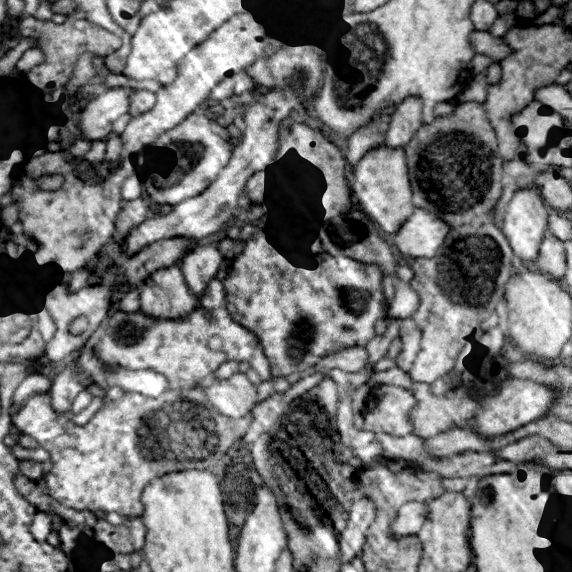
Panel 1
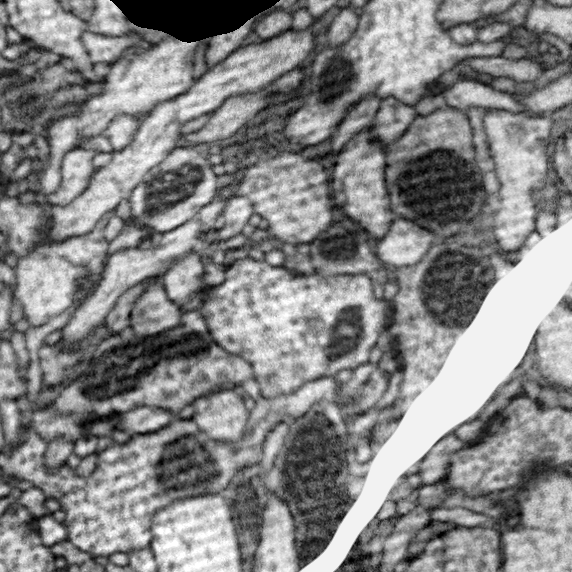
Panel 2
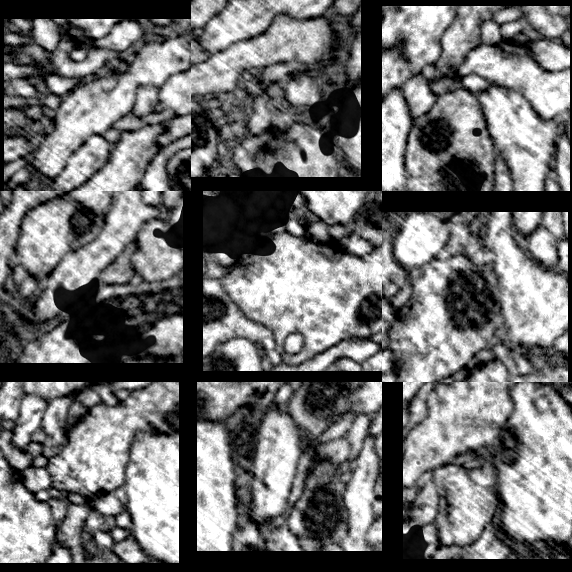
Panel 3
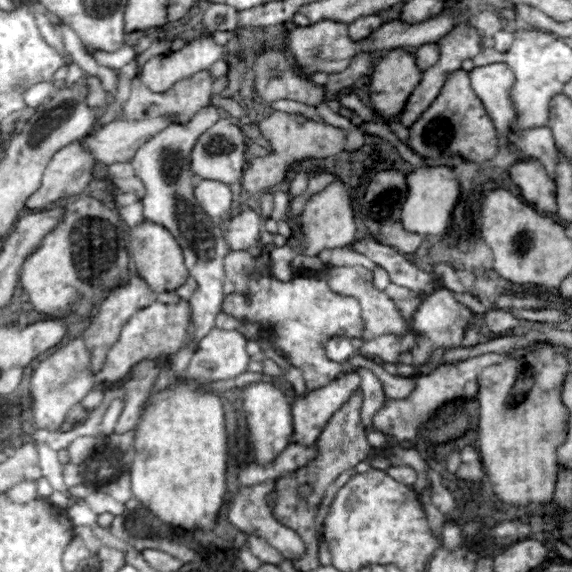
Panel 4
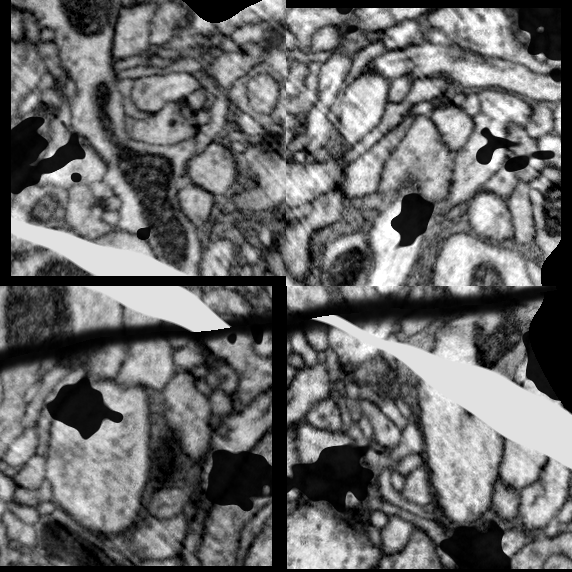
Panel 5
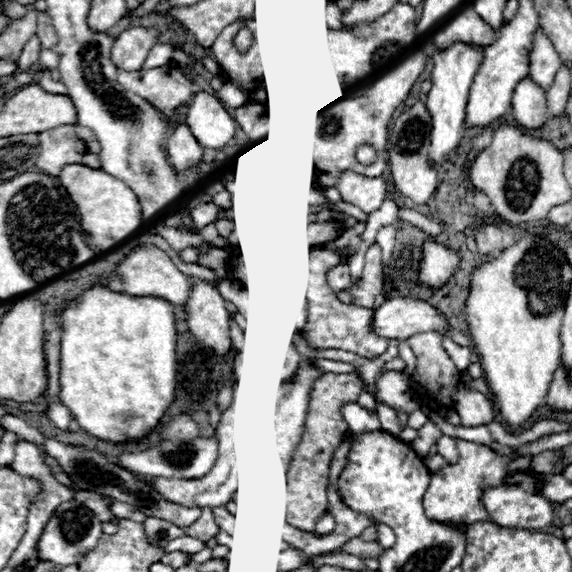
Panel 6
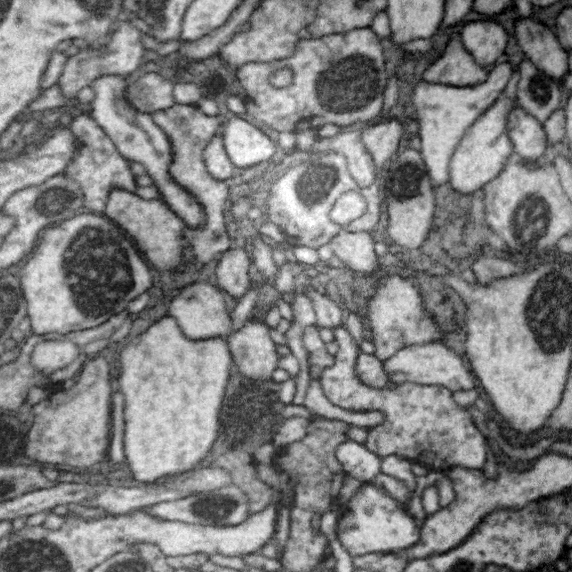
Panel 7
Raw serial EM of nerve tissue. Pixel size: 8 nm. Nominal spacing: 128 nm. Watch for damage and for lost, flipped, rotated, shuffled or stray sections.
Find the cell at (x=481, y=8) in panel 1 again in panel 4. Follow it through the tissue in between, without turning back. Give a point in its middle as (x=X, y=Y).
(x=503, y=40)

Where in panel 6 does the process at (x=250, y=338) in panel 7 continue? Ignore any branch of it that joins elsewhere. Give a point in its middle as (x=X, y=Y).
(x=208, y=317)

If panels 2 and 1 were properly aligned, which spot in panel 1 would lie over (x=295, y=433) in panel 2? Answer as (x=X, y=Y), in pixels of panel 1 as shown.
(x=296, y=405)

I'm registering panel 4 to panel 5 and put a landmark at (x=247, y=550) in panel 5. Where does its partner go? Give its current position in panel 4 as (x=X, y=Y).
(x=326, y=519)

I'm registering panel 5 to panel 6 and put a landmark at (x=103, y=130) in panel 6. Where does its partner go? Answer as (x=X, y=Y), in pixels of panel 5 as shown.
(x=122, y=184)

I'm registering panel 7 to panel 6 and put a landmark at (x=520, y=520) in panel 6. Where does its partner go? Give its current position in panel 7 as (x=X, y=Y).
(x=530, y=560)

